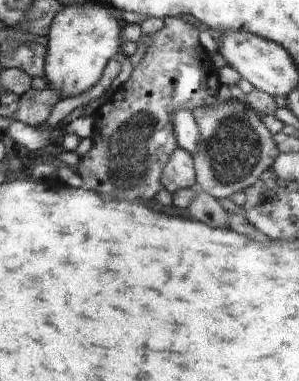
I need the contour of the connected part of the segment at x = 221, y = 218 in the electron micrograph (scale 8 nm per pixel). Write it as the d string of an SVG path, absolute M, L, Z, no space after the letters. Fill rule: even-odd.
M198 187L194 189L196 193L201 193L187 207L191 217L209 225L209 227L227 227L230 216L228 211L214 197L201 191Z

